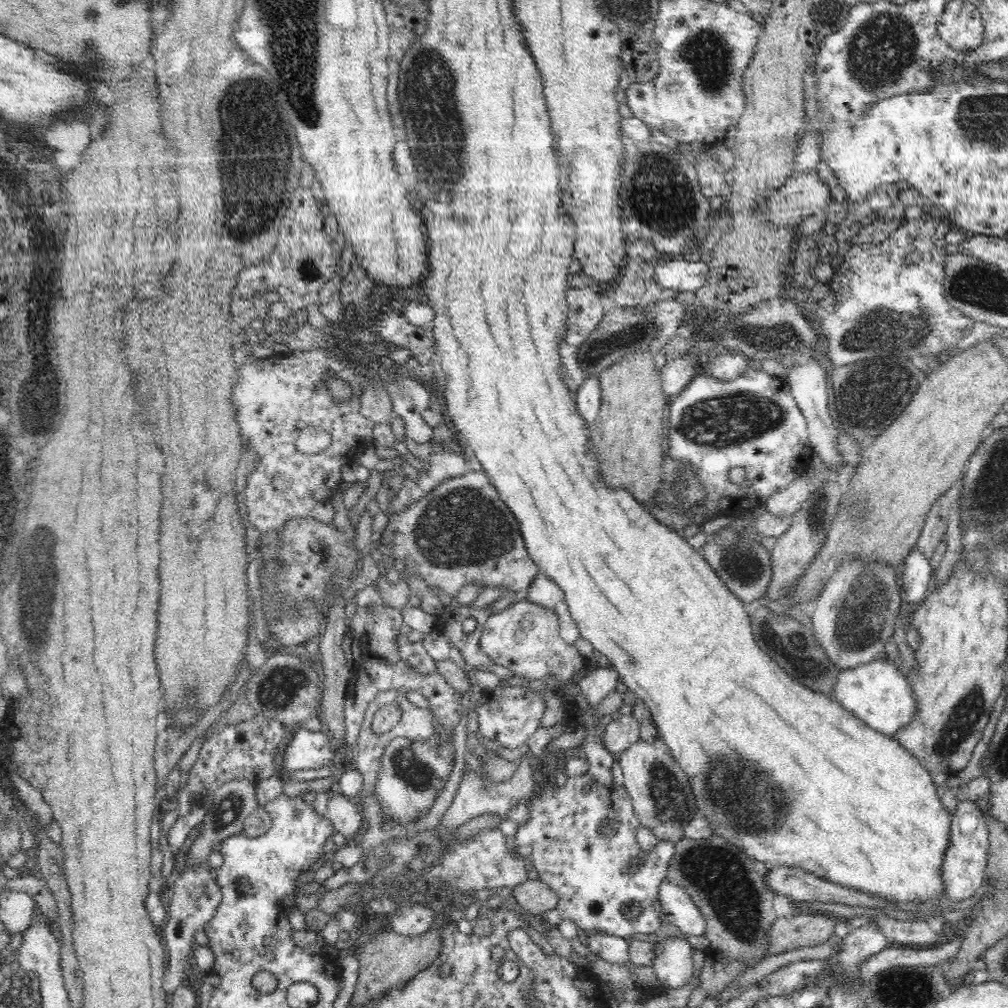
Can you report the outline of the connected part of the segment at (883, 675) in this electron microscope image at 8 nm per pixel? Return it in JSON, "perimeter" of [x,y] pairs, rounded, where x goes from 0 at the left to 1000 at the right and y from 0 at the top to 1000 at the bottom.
{"perimeter":[[[872,652],[863,659],[834,665],[825,692],[863,722],[884,732],[909,710],[909,693],[901,672],[877,652]]]}

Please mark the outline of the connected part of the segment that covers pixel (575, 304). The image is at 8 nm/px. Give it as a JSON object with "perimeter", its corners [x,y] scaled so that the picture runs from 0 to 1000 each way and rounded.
{"perimeter":[[[587,284],[564,285],[562,298],[564,308],[561,338],[573,344],[579,341],[579,337],[583,337],[585,331],[591,327],[600,309],[595,292]]]}

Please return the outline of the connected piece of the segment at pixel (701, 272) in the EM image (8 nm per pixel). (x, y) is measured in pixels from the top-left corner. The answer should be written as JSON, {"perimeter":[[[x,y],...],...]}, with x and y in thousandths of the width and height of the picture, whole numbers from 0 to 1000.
{"perimeter":[[[674,254],[667,255],[659,262],[653,262],[649,268],[651,281],[661,287],[673,290],[688,290],[702,278],[702,261],[681,259]]]}

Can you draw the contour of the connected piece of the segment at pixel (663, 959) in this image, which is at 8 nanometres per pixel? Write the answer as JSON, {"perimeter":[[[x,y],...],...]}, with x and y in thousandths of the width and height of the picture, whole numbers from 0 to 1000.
{"perimeter":[[[665,930],[651,935],[648,960],[659,979],[677,980],[688,968],[688,940],[680,931]]]}

